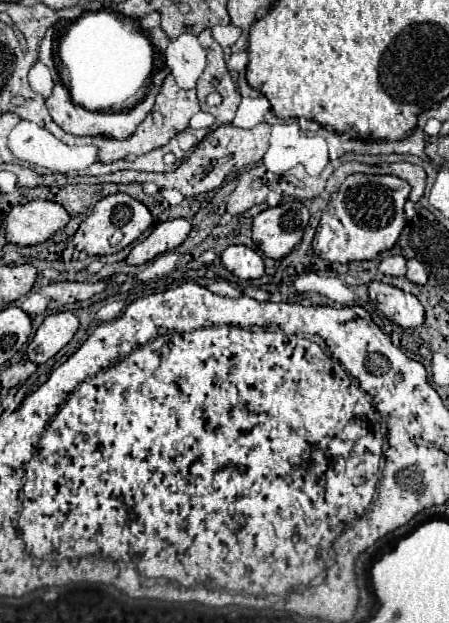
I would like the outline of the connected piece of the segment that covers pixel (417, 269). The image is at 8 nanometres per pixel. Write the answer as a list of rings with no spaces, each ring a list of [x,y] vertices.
[[[407,260],[407,274],[405,276],[415,284],[425,284],[427,282],[427,270],[419,260]]]

